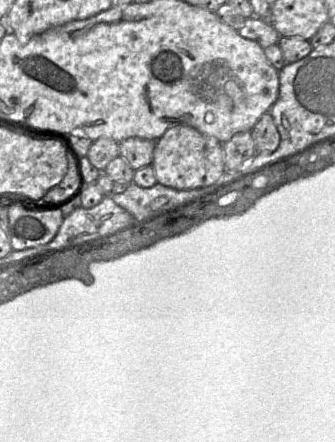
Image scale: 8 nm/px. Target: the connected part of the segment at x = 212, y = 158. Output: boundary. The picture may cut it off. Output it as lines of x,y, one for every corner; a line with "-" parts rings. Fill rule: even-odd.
188,125
168,128
155,142
152,167
158,183
175,189
195,189
215,182
225,172
223,143

